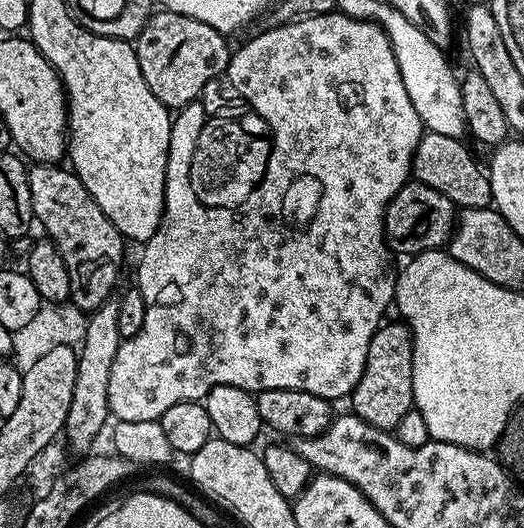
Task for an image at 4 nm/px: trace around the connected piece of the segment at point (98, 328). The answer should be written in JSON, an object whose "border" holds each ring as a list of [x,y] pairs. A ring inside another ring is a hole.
{"border":[[[107,303],[93,310],[88,317],[87,333],[77,352],[76,381],[72,390],[72,407],[68,407],[64,437],[70,440],[71,447],[78,452],[78,455],[85,454],[89,450],[86,448],[97,439],[98,432],[105,427],[106,417],[111,416],[108,379],[112,379],[112,363],[116,363],[116,351],[124,340],[120,335],[120,326],[116,324],[117,315],[118,306],[114,303]]]}

